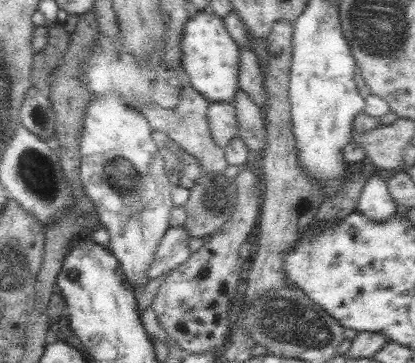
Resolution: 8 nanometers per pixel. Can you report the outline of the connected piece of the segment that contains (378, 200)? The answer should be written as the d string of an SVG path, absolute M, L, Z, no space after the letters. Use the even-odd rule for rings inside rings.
M376 169L363 186L356 210L363 213L367 219L387 221L396 214L397 206L389 195L388 183L380 176Z

